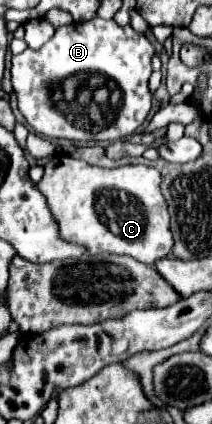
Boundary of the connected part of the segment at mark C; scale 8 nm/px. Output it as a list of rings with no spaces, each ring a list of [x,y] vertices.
[[[65,154],[53,156],[45,164],[45,174],[37,184],[39,192],[47,198],[53,216],[59,222],[61,236],[67,242],[77,242],[87,246],[89,254],[127,254],[143,264],[155,264],[171,254],[173,250],[173,236],[169,230],[169,210],[165,206],[165,198],[159,190],[161,174],[143,164],[129,164],[121,168],[97,168],[87,164],[85,160],[77,160]]]

